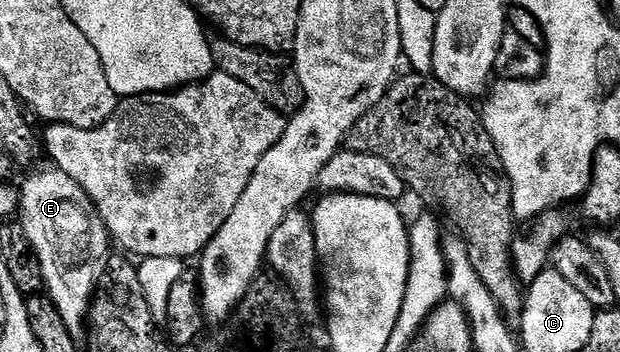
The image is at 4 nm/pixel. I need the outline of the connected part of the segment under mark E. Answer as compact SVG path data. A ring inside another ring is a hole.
M55 168L35 170L31 171L33 174L25 180L24 186L19 187L18 221L24 228L26 240L30 240L32 251L38 256L38 264L42 266L46 296L55 304L58 312L62 312L66 328L70 328L72 334L79 335L85 329L88 309L92 306L92 296L97 293L98 283L110 258L108 229L90 196L78 184L74 184L74 180L66 176L66 172Z

